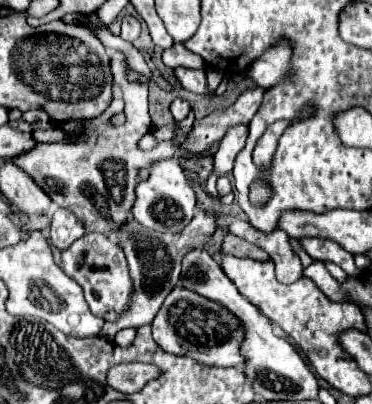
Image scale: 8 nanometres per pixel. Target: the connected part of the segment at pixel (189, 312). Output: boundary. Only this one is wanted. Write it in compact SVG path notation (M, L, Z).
M176 286L168 294L160 312L156 314L152 322L152 336L164 352L174 356L192 356L192 360L200 360L200 364L212 364L212 366L244 364L244 358L238 352L238 344L242 340L240 322L220 304L206 300L196 292L190 292L180 286Z

